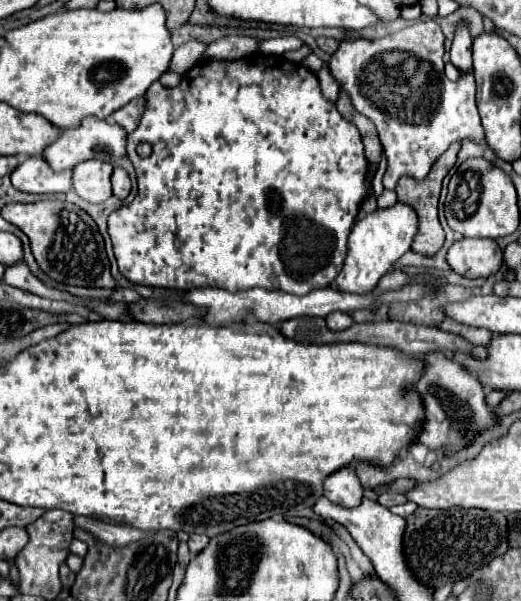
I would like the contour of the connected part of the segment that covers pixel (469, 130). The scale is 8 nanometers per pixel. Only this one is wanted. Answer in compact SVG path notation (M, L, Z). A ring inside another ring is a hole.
M433 19L417 21L383 39L341 41L329 61L331 77L339 83L341 91L349 93L353 109L371 119L377 129L387 159L385 189L395 189L401 177L421 181L437 157L455 141L485 141L475 105L473 71L463 74L458 81L445 77L443 39L445 35Z

